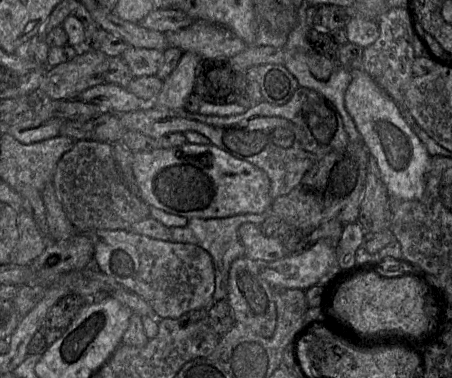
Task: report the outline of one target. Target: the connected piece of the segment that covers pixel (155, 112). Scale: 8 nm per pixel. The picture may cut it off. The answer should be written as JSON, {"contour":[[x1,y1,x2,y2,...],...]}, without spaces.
{"contour":[[298,87,286,104,273,105,261,101,248,108,245,113,231,116,202,115,198,112,189,112,184,108,156,108,149,103,145,108,119,114,119,117,127,130,138,131,157,140,171,132,195,131,206,136,211,144,221,150,263,170,270,179,270,196,272,199,290,193,317,161,334,150,343,149,350,141,335,106,321,94,305,87]]}

